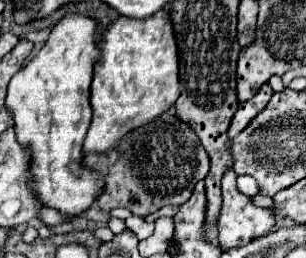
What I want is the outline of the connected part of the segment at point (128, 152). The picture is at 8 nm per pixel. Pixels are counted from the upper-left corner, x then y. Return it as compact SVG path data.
M163 112L151 124L129 132L105 154L87 154L85 164L105 176L105 188L97 198L101 210L127 208L135 216L149 216L169 204L185 204L195 184L209 172L209 156L197 134L173 112Z

